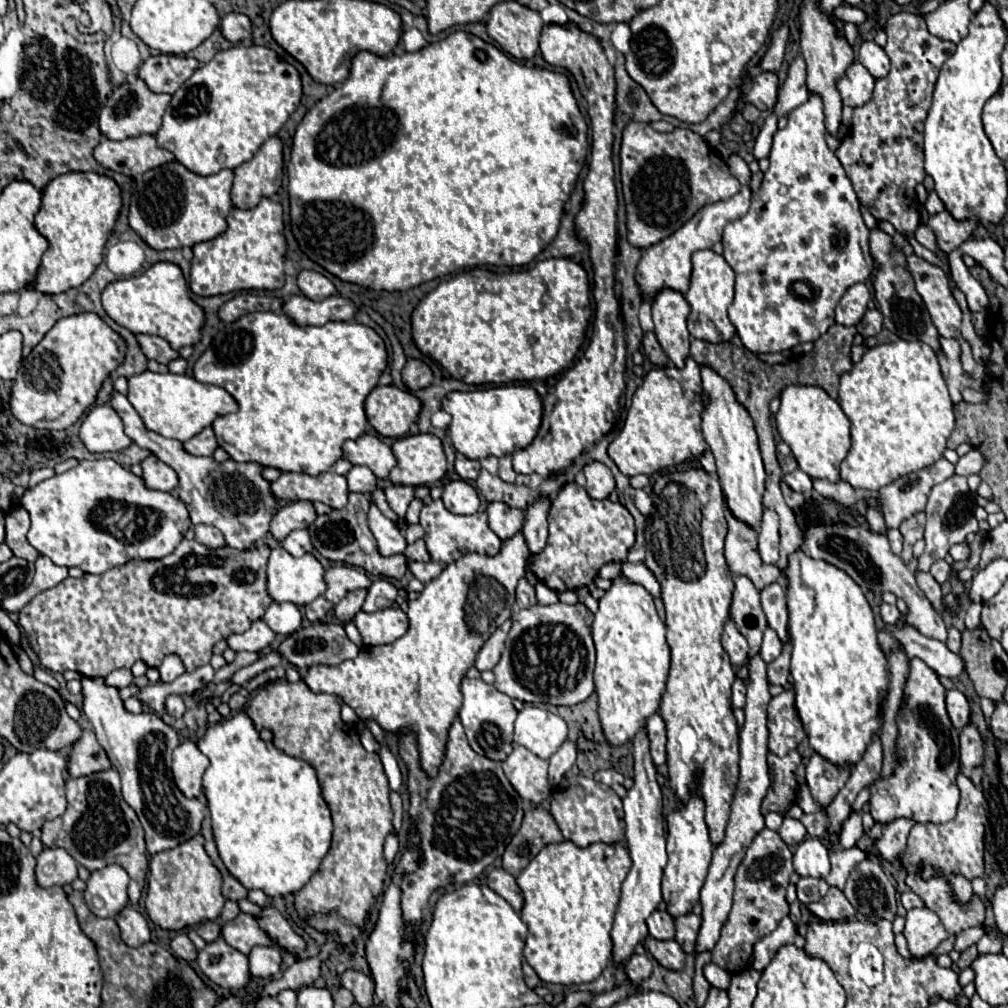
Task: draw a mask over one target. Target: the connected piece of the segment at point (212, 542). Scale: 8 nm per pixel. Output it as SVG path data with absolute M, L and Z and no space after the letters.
M200 524L200 526L194 526L194 532L196 532L196 542L200 542L200 544L204 544L208 548L222 548L224 546L222 532L212 528L212 526Z

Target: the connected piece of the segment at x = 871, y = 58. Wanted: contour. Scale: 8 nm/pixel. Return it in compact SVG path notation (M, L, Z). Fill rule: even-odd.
M864 42L864 44L860 46L858 60L860 60L860 64L862 64L874 78L884 78L884 76L888 76L890 60L888 60L886 52L884 52L876 42Z

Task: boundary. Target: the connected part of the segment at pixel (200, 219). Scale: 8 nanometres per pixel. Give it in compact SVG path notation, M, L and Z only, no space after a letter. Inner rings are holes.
M178 160L148 170L138 178L130 200L130 226L154 250L184 248L212 240L220 236L228 226L226 216L232 208L232 180L232 170L220 170L212 176L200 176L190 172Z

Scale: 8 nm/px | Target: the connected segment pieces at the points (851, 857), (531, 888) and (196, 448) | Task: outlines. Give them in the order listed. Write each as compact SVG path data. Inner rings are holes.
M858 846L848 848L848 850L838 850L838 852L830 854L832 870L830 870L826 882L828 882L830 886L836 886L836 888L842 890L844 884L846 884L848 872L850 872L860 860L864 860L864 858L866 858L866 854L864 854Z
M564 840L544 846L516 878L524 894L522 922L528 926L526 962L548 984L582 984L596 980L612 956L608 936L618 908L620 886L632 866L624 842L596 842L578 848Z
M210 426L204 428L200 434L196 434L194 438L190 438L188 442L184 442L184 450L194 456L212 456L216 448L218 448L218 442Z

